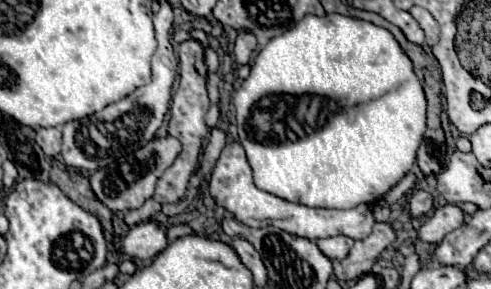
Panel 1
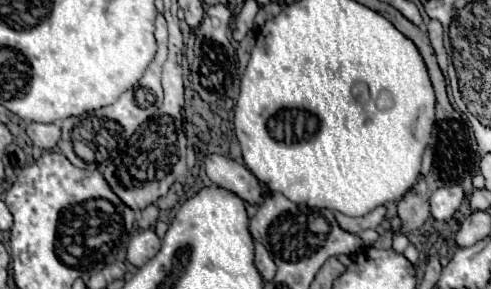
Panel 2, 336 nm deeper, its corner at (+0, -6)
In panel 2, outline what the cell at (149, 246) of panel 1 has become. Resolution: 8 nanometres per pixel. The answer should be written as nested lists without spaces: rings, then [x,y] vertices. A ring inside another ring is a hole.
[[[153,229],[139,231],[137,235],[131,237],[129,247],[127,247],[127,261],[135,267],[143,267],[161,247],[159,237],[155,235]]]

